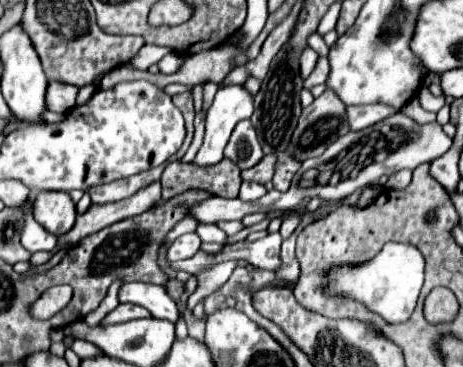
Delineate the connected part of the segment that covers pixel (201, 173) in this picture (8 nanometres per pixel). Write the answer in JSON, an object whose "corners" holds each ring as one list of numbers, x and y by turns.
{"corners":[[227,158,213,168,193,168,193,164,171,162,161,176,161,184,163,200,179,196,185,190,205,190,213,196,233,198,233,190,241,186,241,170]]}

